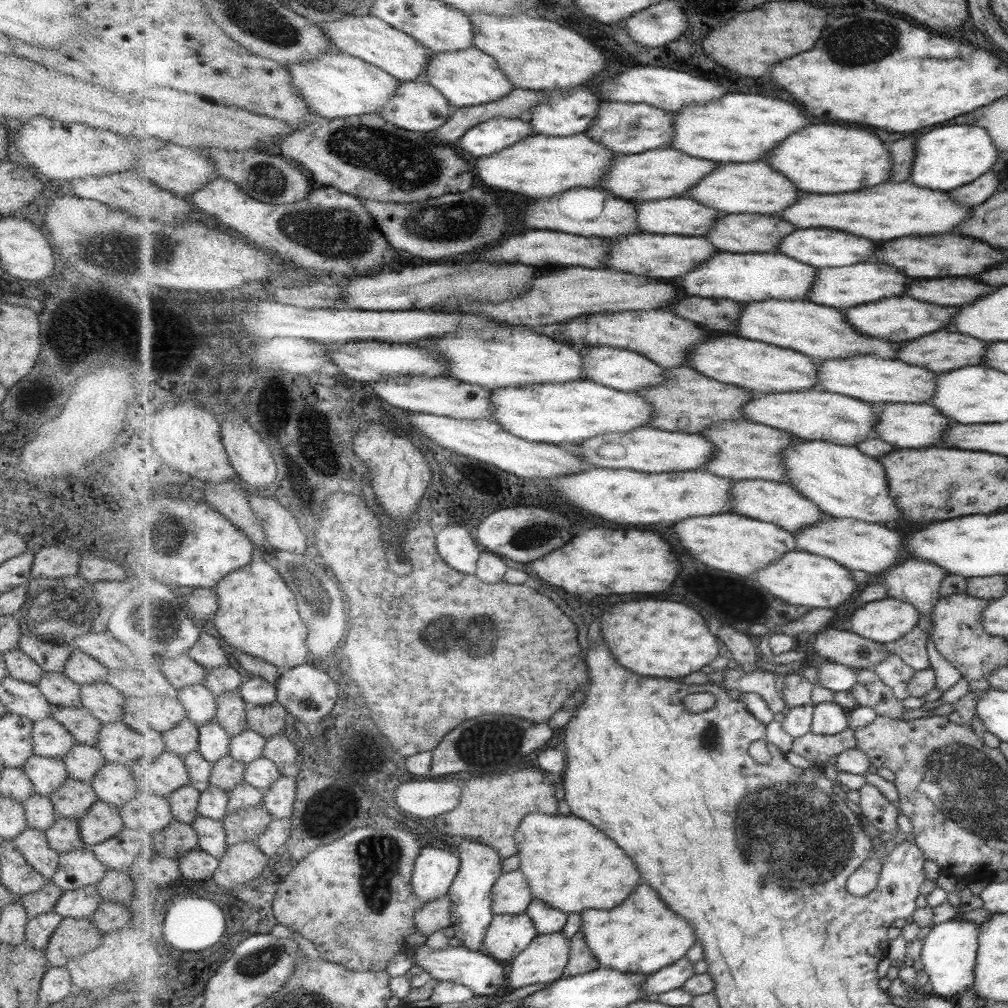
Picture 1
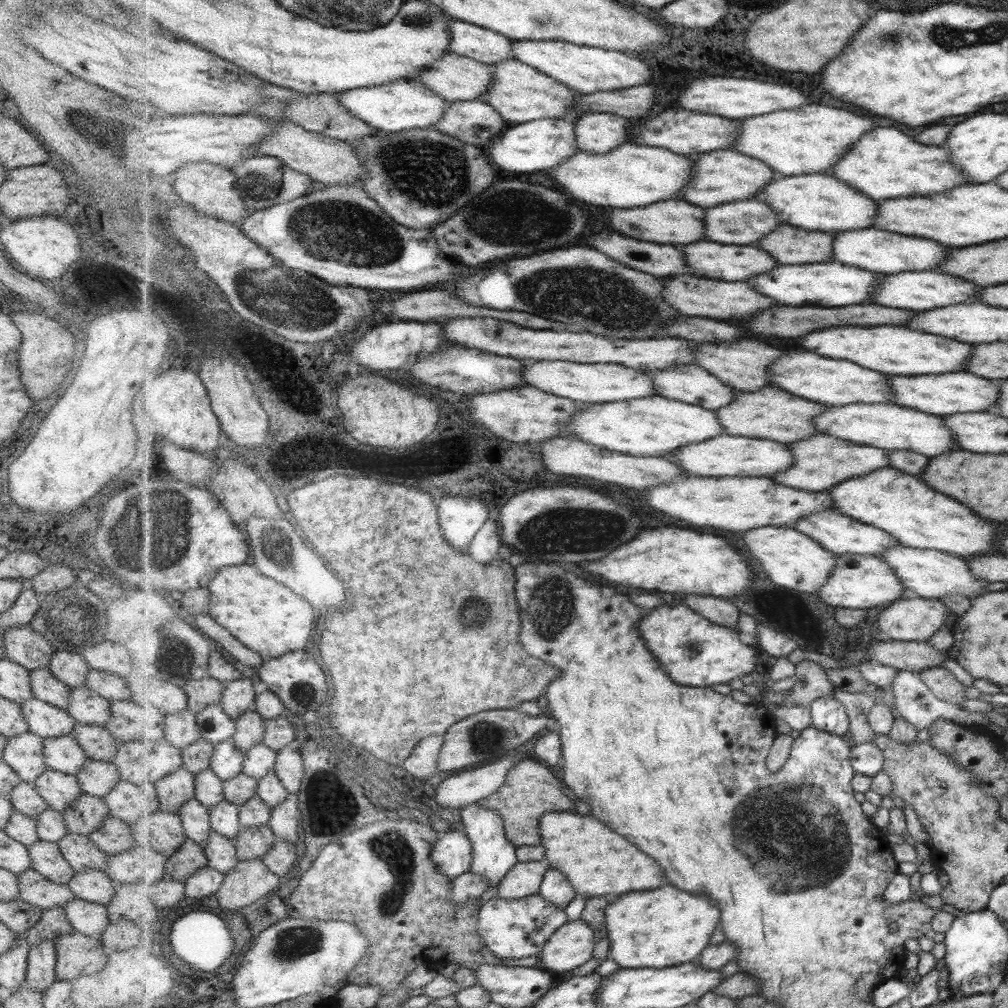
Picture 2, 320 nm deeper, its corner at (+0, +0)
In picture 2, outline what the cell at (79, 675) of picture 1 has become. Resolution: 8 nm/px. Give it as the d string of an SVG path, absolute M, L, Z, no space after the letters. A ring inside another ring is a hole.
M91 669L85 677L84 685L107 701L131 701L132 694L127 686L127 678Z

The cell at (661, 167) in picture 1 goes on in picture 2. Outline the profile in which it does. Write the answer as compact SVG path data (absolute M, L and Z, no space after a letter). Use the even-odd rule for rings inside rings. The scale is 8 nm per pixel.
M737 149L716 150L692 156L693 180L685 194L681 192L680 198L705 209L715 208L720 204L748 200L755 198L774 178L777 172L756 158L743 154Z

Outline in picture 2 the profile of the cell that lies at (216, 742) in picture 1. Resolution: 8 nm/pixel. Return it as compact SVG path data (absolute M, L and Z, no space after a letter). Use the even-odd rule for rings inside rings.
M232 738L216 745L210 768L221 780L231 780L244 772L245 759L246 753L237 748Z

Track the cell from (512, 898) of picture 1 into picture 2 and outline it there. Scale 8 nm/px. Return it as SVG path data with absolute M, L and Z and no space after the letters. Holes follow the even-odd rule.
M519 861L500 882L498 896L506 899L522 899L540 894L545 873L549 869L545 861Z

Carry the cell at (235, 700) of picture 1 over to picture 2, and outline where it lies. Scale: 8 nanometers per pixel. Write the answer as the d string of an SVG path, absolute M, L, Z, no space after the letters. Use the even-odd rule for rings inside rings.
M255 709L249 710L235 720L237 732L233 740L244 753L249 752L254 746L264 742L266 733L266 719Z

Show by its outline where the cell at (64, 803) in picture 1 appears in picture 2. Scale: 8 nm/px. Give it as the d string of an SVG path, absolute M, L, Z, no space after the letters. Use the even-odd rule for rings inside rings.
M82 793L62 812L65 828L73 834L91 834L108 817L108 806L102 798Z

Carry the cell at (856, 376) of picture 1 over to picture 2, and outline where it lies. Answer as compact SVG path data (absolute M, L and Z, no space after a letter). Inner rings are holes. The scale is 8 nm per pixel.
M967 371L923 376L888 375L888 377L890 385L896 392L896 400L893 403L942 417L969 412L985 413L989 408L996 406L998 398L1000 398L1000 381L981 378L979 375Z

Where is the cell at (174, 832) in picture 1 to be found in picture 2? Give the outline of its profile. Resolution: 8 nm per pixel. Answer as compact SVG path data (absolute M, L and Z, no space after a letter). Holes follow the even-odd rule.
M188 838L167 861L166 871L173 879L185 883L196 872L209 866L204 846Z

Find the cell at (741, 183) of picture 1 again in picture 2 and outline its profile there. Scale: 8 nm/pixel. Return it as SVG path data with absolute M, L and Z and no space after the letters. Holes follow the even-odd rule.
M777 173L776 178L758 192L755 198L769 202L780 214L782 222L824 233L871 228L880 214L880 201L872 200L869 195L827 173L801 176Z

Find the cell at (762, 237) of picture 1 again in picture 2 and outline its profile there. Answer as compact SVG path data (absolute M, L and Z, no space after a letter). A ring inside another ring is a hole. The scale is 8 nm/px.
M783 222L771 236L764 236L757 246L769 251L781 265L815 264L834 258L834 233L793 226Z

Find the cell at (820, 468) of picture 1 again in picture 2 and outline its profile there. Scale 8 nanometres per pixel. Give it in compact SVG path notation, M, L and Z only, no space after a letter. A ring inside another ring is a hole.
M892 466L880 468L865 476L846 480L828 491L833 498L835 511L885 530L900 544L917 549L940 550L961 558L995 555L997 530L987 520L975 516L963 504L947 498L941 492L933 492L922 476L907 474Z

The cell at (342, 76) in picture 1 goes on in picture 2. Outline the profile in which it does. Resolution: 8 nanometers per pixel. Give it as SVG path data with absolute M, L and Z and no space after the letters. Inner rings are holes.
M405 78L389 85L351 90L335 96L350 113L357 115L357 118L377 127L379 131L387 132L403 132L414 128L429 129L444 120L445 113L452 105L446 98L427 88L423 82L409 81Z

